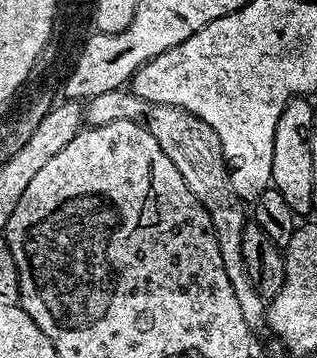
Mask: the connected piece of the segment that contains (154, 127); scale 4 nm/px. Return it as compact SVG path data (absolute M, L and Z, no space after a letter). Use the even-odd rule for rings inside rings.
M125 87L107 89L107 93L91 97L84 104L83 119L89 127L111 125L124 119L135 121L147 128L151 137L159 141L159 149L163 149L163 153L171 157L171 165L179 169L183 181L187 181L187 189L195 193L195 201L199 201L199 205L207 209L207 217L211 217L211 225L219 241L219 257L223 257L223 269L227 269L227 281L231 281L231 289L235 289L239 310L243 312L250 329L255 333L260 332L260 327L266 326L267 303L251 285L251 277L247 277L247 265L243 265L243 229L247 222L247 207L231 189L223 145L219 145L219 136L215 134L215 129L211 129L207 121L199 121L199 117L187 113L187 109L152 103Z

